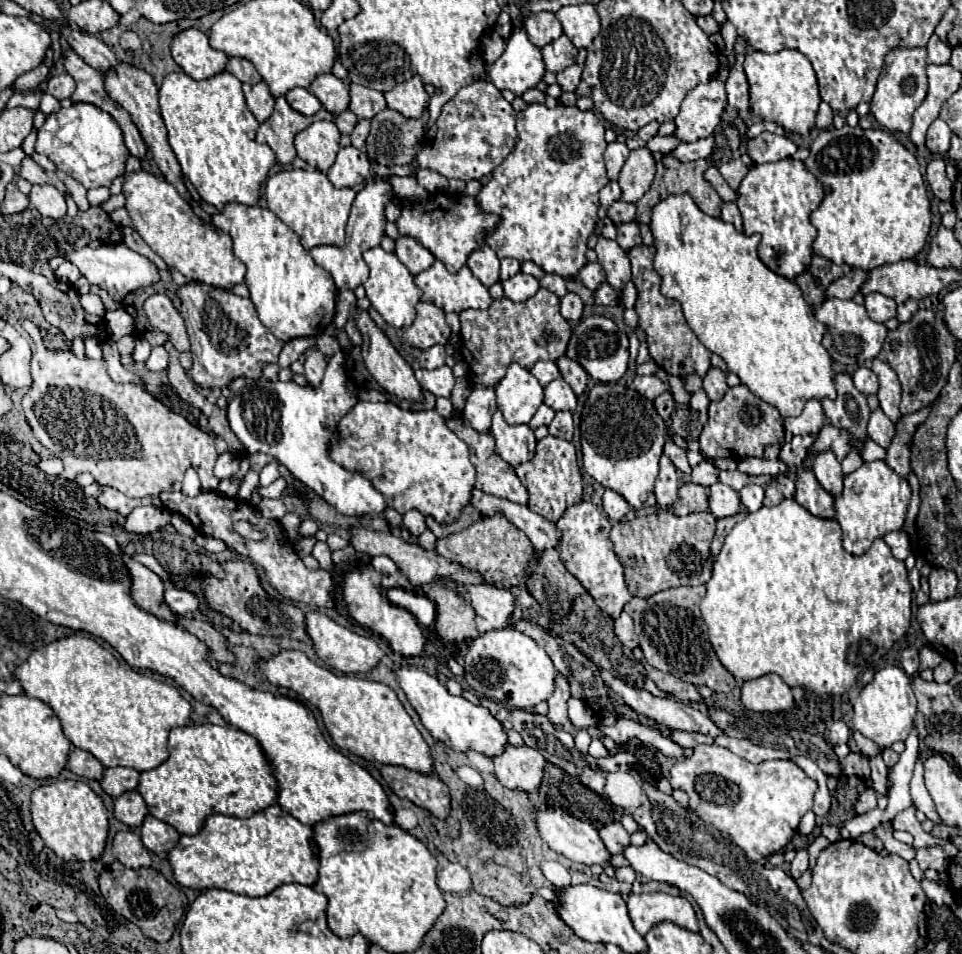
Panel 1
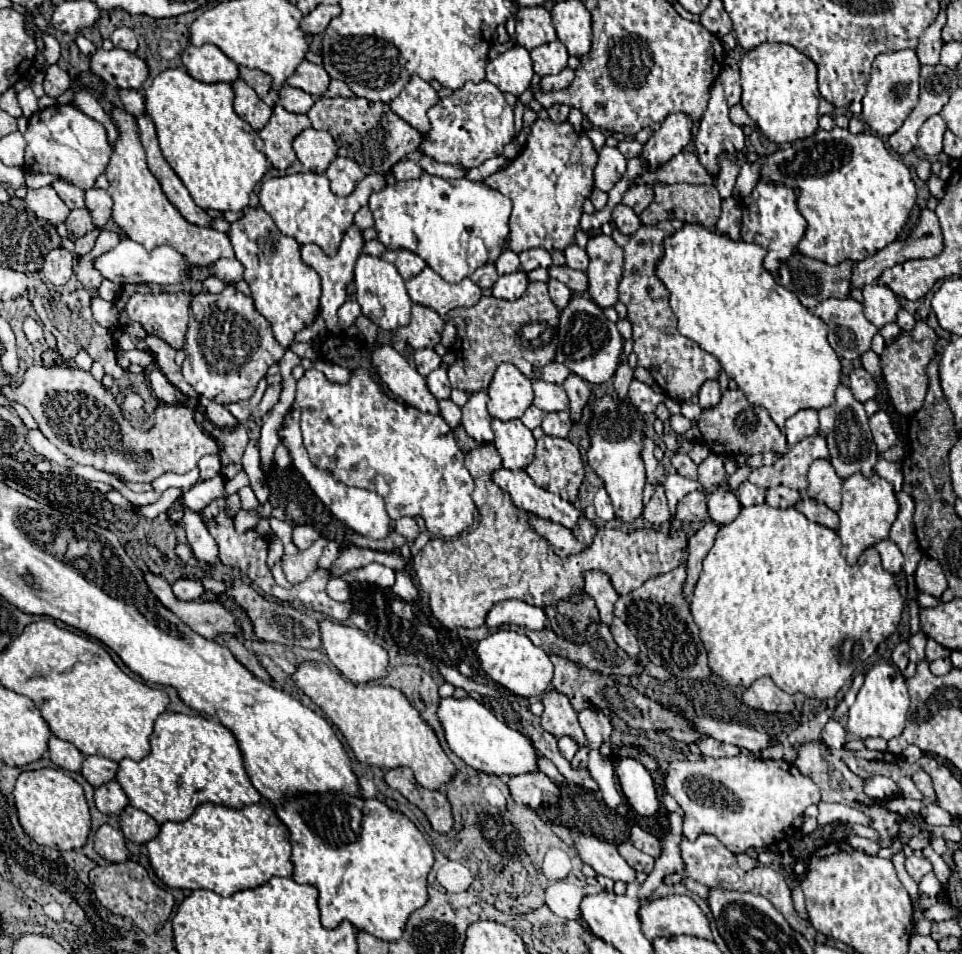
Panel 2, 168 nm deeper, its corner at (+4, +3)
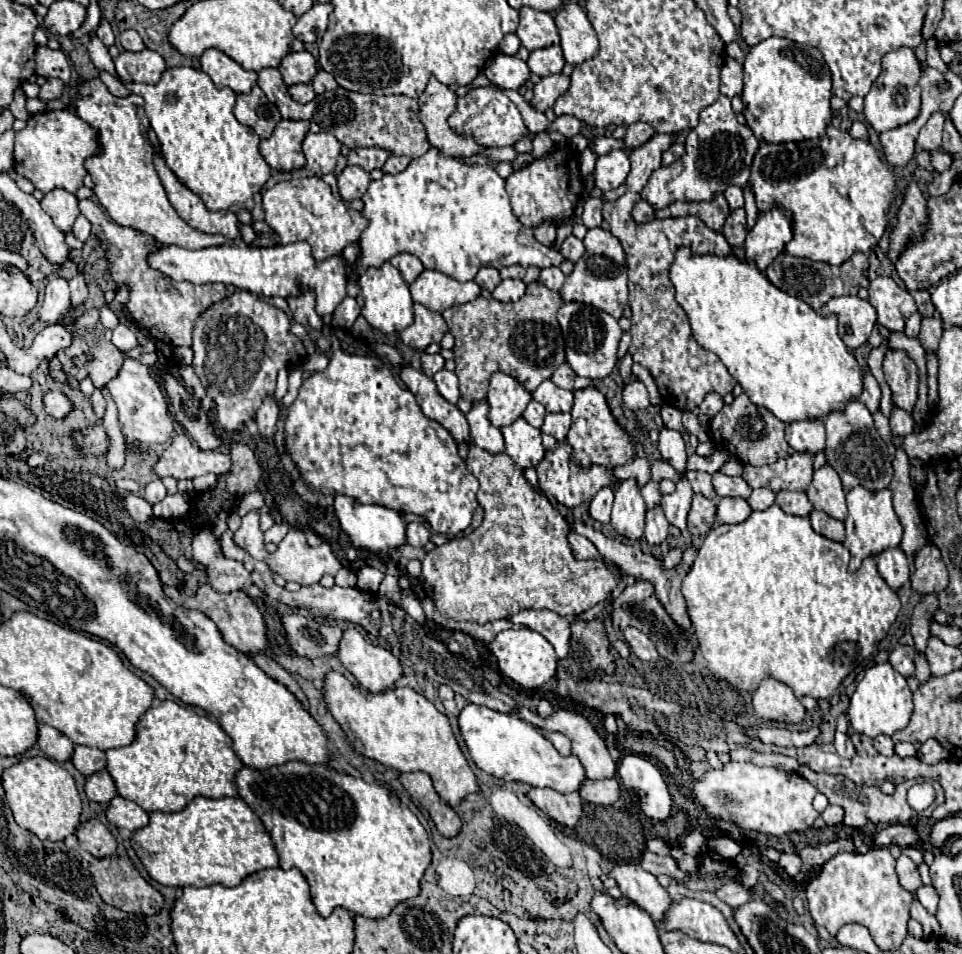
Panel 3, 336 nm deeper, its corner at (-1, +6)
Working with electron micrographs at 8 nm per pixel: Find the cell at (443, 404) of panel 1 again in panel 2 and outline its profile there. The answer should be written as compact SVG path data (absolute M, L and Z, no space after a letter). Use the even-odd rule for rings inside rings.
M449 398L447 400L439 400L439 412L445 418L445 422L455 428L461 422L461 408L457 404L453 404Z

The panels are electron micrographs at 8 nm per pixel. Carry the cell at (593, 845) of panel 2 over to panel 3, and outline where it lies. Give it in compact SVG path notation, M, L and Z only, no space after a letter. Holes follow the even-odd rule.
M616 863L610 877L618 881L622 897L642 907L660 927L660 923L666 919L672 899L668 891L656 881L656 877L644 871L638 863Z

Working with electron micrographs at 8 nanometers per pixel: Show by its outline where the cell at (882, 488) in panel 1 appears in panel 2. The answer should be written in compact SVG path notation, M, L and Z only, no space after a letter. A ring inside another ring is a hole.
M861 472L845 478L843 482L843 506L839 510L839 528L837 534L843 544L843 554L849 564L855 564L861 552L869 546L875 546L875 542L889 536L891 524L895 522L899 512L899 502L895 498L893 486L883 480L881 476L863 476Z

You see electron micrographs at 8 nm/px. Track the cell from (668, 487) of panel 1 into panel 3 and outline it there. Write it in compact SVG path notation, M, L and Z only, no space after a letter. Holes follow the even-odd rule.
M662 507L650 509L646 513L646 529L644 529L644 539L648 545L660 545L668 537L668 521L662 513Z

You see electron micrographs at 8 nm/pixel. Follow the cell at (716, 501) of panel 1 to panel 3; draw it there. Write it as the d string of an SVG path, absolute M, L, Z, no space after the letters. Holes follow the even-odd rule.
M722 497L722 499L718 499L716 507L718 507L718 513L716 515L718 515L718 519L722 523L742 523L752 513L748 501L746 499L738 499L738 497L736 499Z

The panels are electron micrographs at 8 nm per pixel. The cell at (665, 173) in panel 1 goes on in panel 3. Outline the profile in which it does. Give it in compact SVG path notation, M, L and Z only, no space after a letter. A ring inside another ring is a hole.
M716 195L712 201L704 203L672 203L670 207L672 217L684 217L684 215L696 215L700 217L712 231L722 231L726 217L730 215L730 207L724 199L724 195Z

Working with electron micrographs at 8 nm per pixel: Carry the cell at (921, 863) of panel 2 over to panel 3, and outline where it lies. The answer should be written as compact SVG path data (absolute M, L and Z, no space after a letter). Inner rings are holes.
M900 855L896 859L896 873L898 873L898 883L902 889L908 889L908 891L916 891L922 881L920 881L920 873L918 873L918 867L912 863L910 857L906 855Z

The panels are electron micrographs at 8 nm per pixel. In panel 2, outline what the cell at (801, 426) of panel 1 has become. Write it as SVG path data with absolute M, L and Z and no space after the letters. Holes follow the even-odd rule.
M803 408L797 414L793 414L787 424L785 424L785 434L789 446L795 446L807 436L813 436L819 432L819 420L817 420L817 410L813 408Z

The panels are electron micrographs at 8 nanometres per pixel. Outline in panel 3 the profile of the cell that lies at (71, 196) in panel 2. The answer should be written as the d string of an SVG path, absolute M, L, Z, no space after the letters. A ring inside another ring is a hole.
M90 199L80 201L80 211L86 215L86 219L92 225L92 233L98 237L106 259L108 259L108 279L116 285L128 285L130 287L130 299L126 303L128 313L144 325L152 337L172 345L190 345L192 343L192 331L198 321L198 317L212 307L214 303L220 303L226 299L226 285L206 283L206 285L192 285L192 283L176 283L170 277L162 275L160 271L152 269L148 265L148 257L156 251L156 239L152 235L146 235L142 231L136 231L132 227L114 225L104 211Z

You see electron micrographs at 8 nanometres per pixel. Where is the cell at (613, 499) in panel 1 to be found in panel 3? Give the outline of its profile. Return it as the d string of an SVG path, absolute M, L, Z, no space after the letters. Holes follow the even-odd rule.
M604 487L596 493L596 497L590 501L590 517L600 523L610 523L610 511L612 511L614 493L610 487Z

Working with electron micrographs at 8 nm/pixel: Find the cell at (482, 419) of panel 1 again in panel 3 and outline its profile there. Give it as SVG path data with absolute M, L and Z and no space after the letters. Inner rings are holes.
M478 401L472 405L472 411L466 415L472 431L472 443L492 455L504 451L504 437L498 427L488 419L488 403Z

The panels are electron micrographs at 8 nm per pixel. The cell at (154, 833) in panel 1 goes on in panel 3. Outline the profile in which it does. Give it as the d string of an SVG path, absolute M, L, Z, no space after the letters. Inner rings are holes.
M118 795L108 803L106 819L110 825L124 827L130 831L136 831L136 829L148 825L148 813L140 805L136 805L134 801L128 801Z

